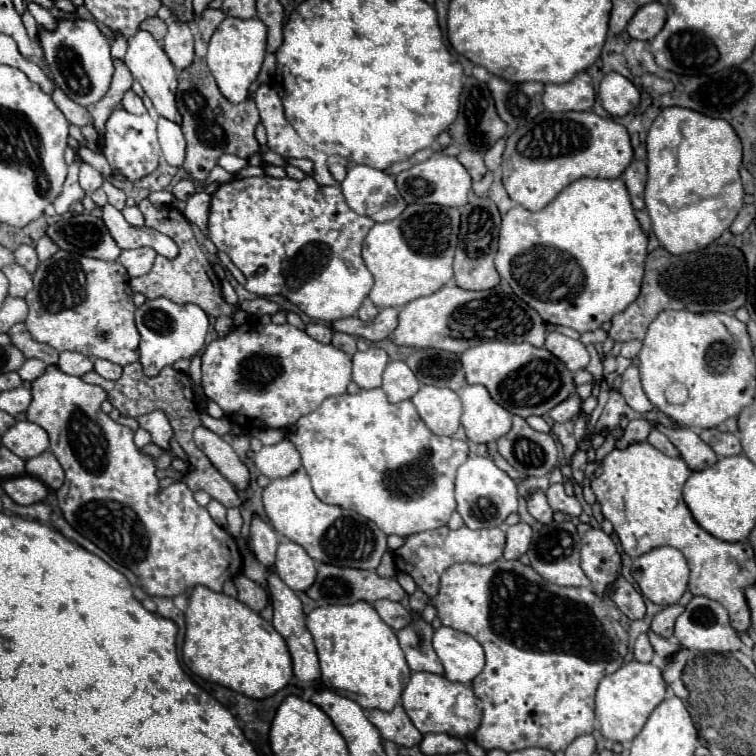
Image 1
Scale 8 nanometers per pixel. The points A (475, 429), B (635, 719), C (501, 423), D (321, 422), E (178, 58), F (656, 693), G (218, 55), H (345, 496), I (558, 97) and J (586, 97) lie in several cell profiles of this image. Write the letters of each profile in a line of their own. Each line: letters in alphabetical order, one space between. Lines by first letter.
A C
B F
D H
E
G
I J

